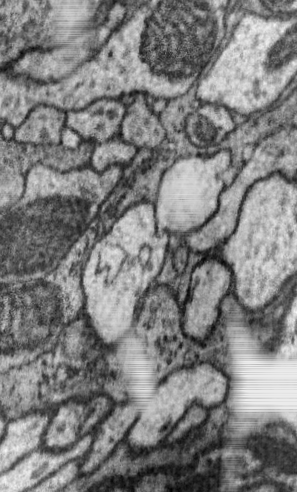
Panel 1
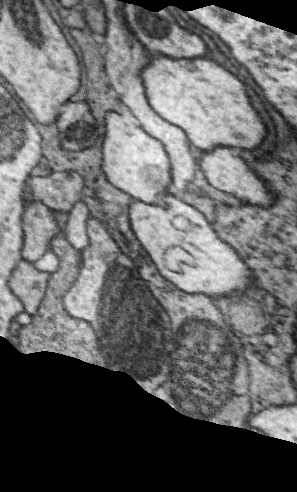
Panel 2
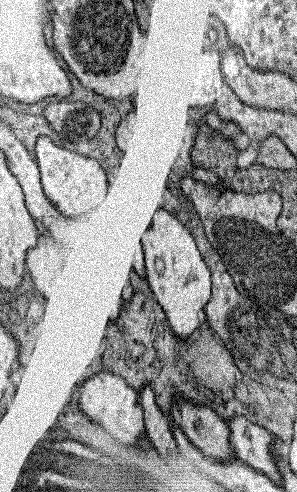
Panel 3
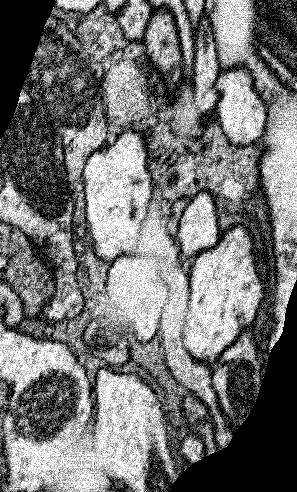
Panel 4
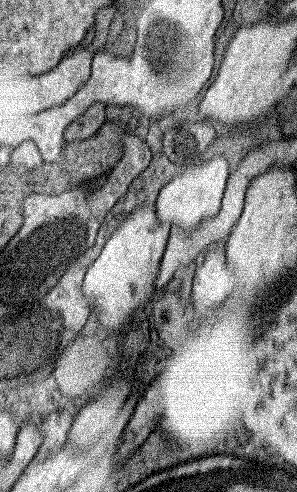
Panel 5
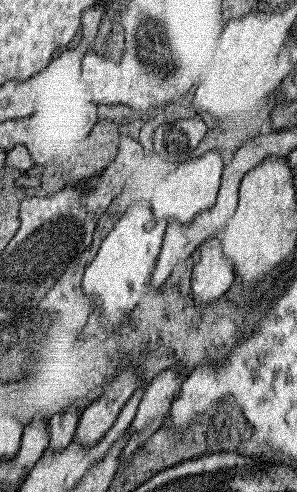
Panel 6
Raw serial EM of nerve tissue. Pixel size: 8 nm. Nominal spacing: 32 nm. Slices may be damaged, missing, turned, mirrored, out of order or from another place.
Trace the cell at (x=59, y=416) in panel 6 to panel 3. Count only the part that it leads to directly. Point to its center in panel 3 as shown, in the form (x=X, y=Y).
(x=250, y=440)

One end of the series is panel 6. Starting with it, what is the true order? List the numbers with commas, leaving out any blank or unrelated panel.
6, 5, 4, 3, 2, 1

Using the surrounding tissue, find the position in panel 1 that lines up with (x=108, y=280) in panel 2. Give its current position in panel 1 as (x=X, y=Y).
(x=70, y=198)

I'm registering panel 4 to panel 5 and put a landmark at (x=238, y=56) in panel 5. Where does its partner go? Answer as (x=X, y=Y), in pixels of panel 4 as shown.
(x=106, y=441)

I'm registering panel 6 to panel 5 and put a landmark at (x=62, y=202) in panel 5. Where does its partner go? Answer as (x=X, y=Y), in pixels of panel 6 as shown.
(x=57, y=205)

